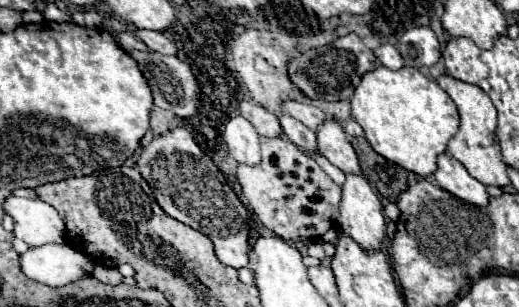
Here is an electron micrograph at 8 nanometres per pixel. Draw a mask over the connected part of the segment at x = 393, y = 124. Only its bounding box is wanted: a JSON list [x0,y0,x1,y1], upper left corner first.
[350,66,460,176]

